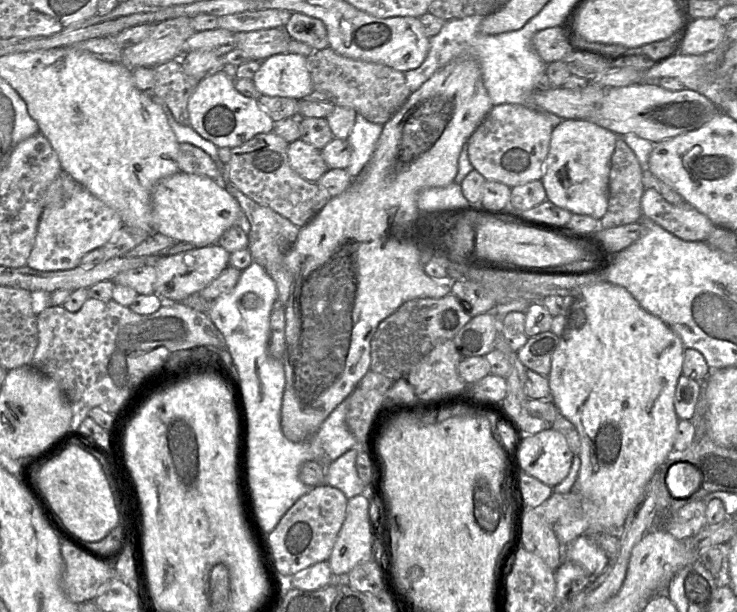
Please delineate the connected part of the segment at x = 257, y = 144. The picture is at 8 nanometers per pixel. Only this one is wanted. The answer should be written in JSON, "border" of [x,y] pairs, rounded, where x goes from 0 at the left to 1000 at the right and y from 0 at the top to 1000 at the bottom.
{"border":[[[373,216],[354,217],[331,235],[313,242],[307,291],[347,332],[365,338],[406,373],[414,369],[450,324],[430,299],[404,286],[392,266],[391,234]]]}

